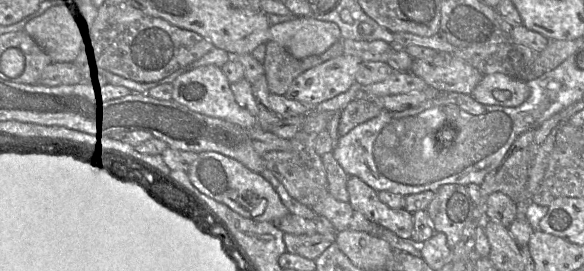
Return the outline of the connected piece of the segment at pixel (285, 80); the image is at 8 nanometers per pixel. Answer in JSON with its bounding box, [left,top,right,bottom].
[263,39,343,95]

